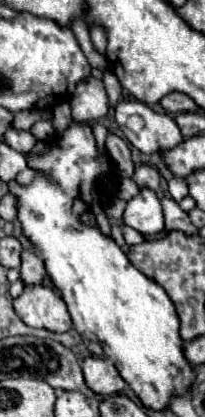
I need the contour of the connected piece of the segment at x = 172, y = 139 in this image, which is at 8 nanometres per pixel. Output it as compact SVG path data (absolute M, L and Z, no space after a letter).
M141 101L117 103L115 121L131 145L143 153L171 149L183 141L183 135L173 117L167 113L155 113Z

